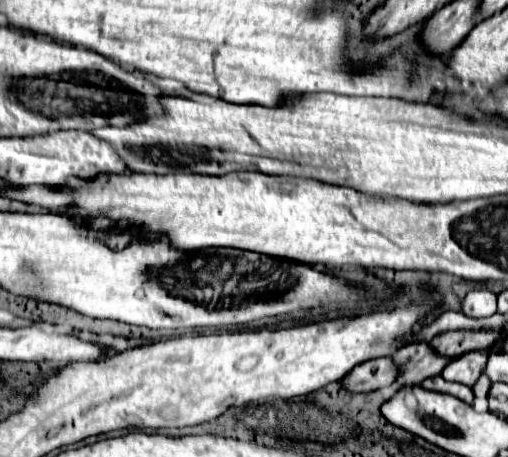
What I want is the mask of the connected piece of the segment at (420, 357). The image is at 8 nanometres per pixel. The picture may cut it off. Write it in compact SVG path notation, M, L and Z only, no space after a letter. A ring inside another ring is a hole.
M410 343L402 347L394 361L400 365L400 375L396 379L396 387L416 385L422 379L440 375L442 369L452 361L452 357L440 357L430 343Z

